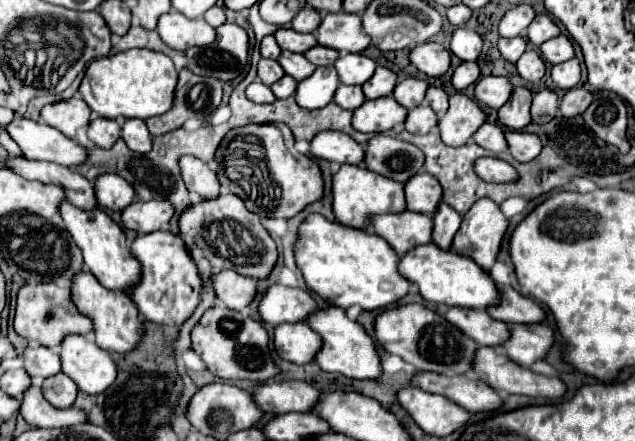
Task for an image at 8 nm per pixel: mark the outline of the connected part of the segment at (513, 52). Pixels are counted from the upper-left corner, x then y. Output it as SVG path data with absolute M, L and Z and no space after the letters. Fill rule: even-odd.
M500 38L498 42L498 48L502 52L502 56L508 60L508 62L518 62L518 58L526 52L528 44L524 38Z

